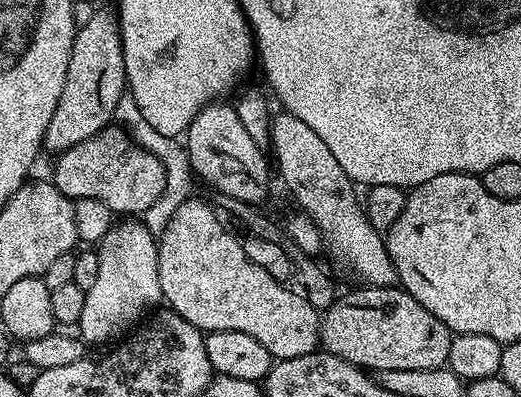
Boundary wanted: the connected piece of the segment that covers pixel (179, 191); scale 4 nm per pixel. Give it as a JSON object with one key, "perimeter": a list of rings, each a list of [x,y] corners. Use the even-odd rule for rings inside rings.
{"perimeter":[[[125,89],[118,103],[115,106],[115,113],[113,115],[115,122],[122,123],[129,131],[133,143],[137,148],[145,149],[151,155],[157,155],[164,165],[164,172],[166,173],[166,185],[163,186],[162,196],[154,201],[150,208],[142,213],[142,222],[149,232],[155,236],[159,236],[165,231],[167,225],[174,217],[174,213],[178,211],[179,205],[185,203],[188,198],[193,196],[194,191],[194,172],[192,170],[192,163],[189,161],[187,148],[177,136],[170,136],[158,133],[152,126],[150,121],[146,120],[141,109],[138,108],[138,103],[134,99],[132,91]]]}

